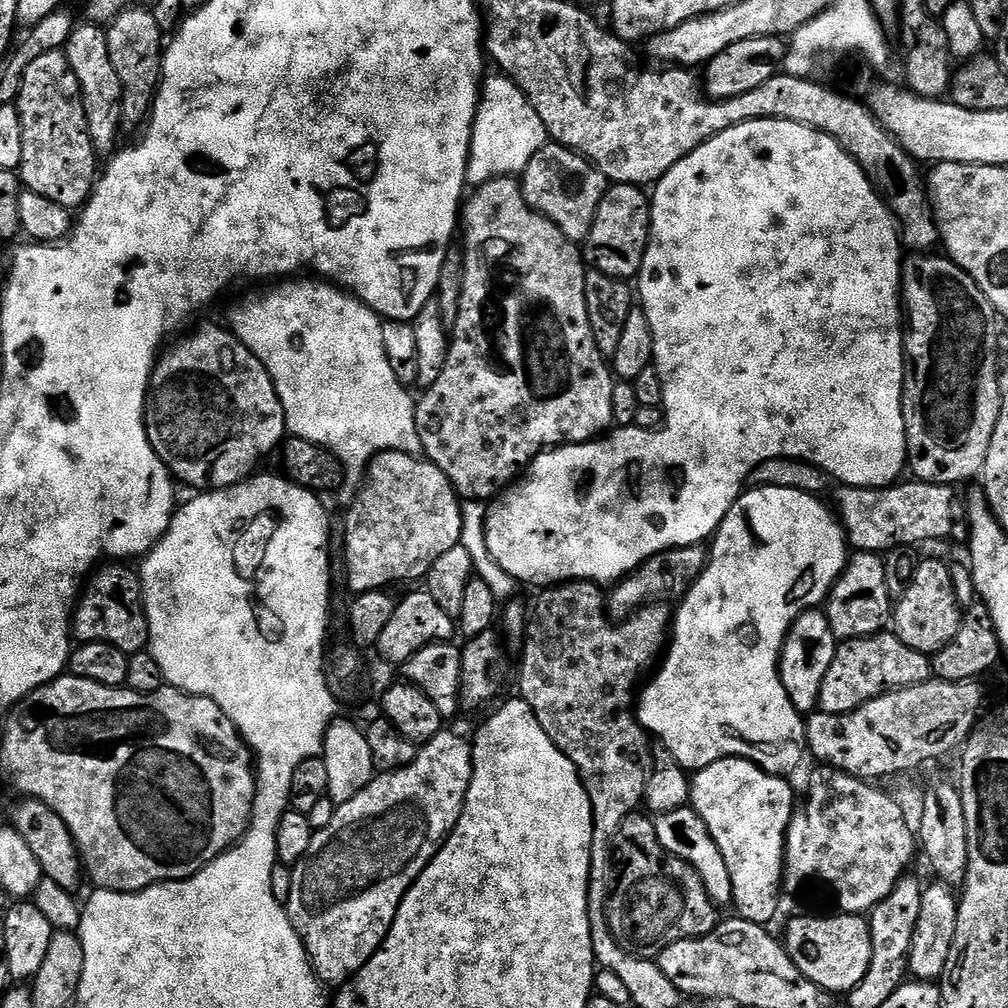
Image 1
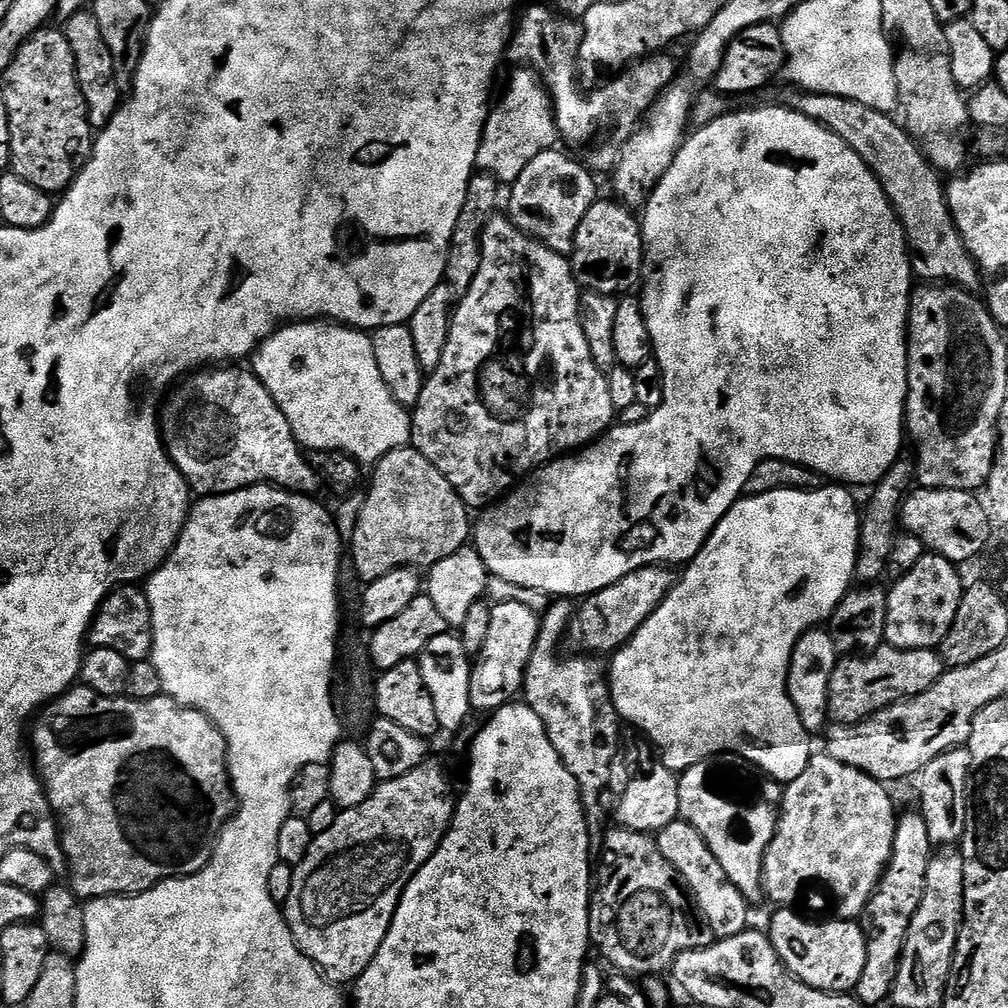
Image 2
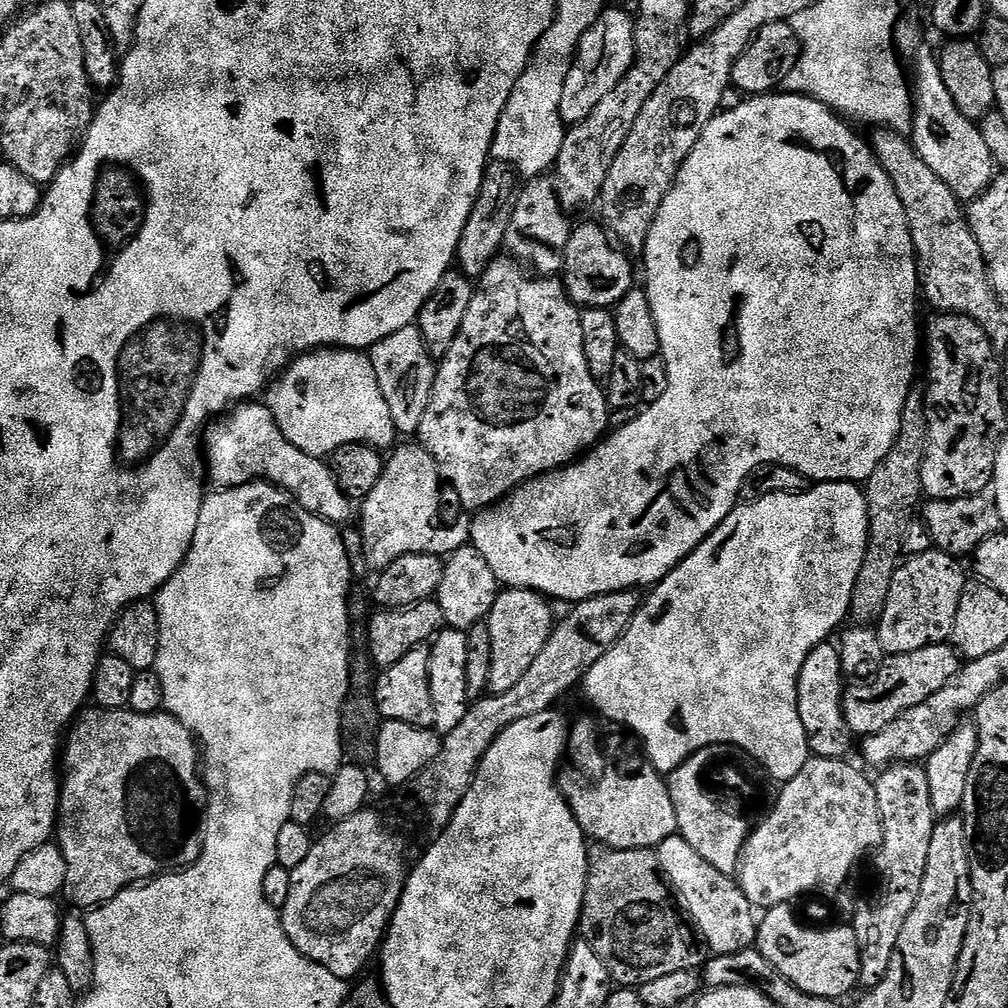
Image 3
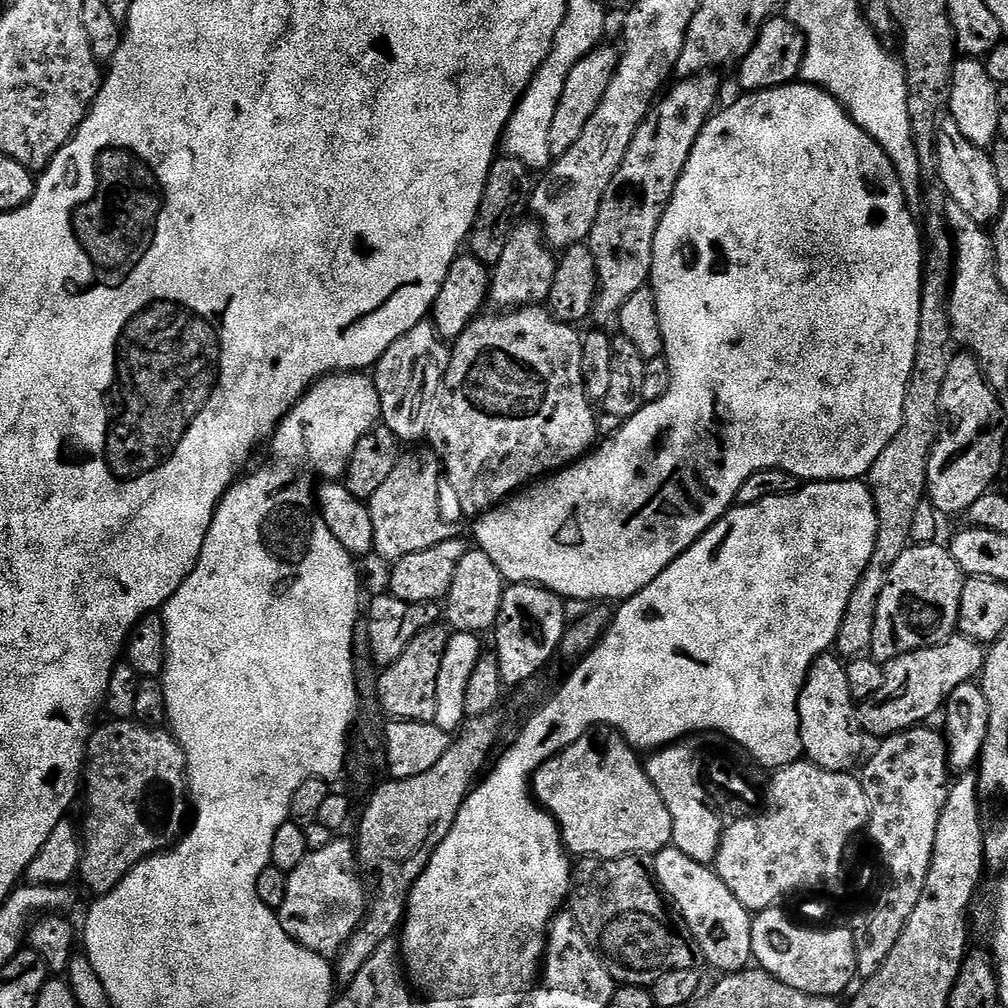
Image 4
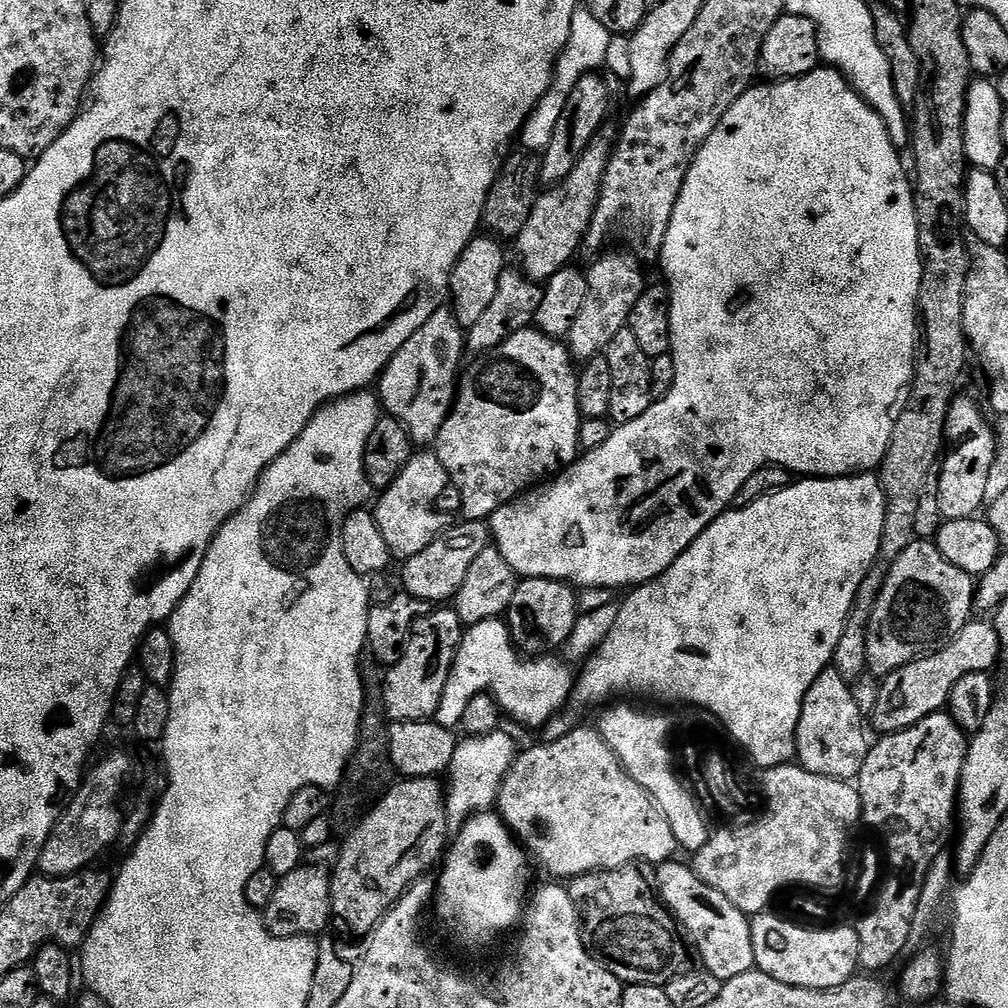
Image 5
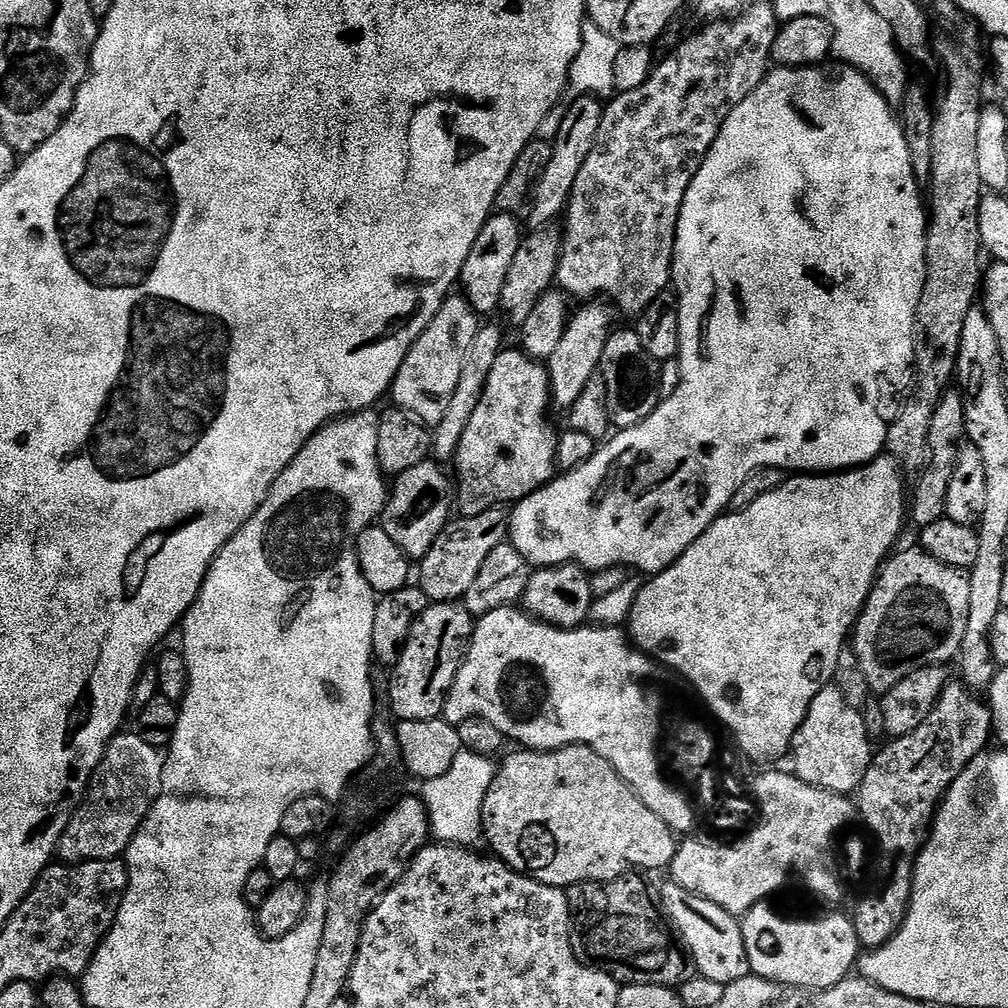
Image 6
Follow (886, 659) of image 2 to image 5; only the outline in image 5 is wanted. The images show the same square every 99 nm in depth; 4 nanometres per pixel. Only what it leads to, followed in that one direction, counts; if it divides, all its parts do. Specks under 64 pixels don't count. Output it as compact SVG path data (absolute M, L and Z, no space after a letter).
M984 618L969 620L943 648L927 656L920 656L883 677L878 706L874 706L870 717L871 727L873 724L877 733L887 734L901 732L922 722L922 718L941 711L947 705L954 686L958 686L959 680L966 678L966 674L991 673L992 667L997 667L999 661L1000 643L991 623Z

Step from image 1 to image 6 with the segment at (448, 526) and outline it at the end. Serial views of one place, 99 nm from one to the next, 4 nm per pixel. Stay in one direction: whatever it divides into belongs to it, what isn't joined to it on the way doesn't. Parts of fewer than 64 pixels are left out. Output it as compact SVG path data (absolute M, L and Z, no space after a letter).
M432 458L422 461L418 466L410 466L410 470L395 477L388 501L384 503L382 527L412 562L423 560L430 546L434 546L440 531L449 524L453 515L451 512L454 512L454 488L448 485L439 467L443 468Z

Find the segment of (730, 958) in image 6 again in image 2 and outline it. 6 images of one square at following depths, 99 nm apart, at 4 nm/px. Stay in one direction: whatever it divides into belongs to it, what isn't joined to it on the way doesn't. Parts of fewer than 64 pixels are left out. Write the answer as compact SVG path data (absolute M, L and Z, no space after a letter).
M677 818L656 836L656 845L658 850L662 850L666 862L670 862L670 866L674 866L674 870L678 870L681 878L688 883L692 899L712 929L713 937L723 938L745 932L749 927L750 901L740 893L738 886L734 886L734 882L730 882L730 878L726 878L726 870L718 866L718 858L714 858L710 846L706 846L702 834L698 834L694 826L690 826L683 818Z

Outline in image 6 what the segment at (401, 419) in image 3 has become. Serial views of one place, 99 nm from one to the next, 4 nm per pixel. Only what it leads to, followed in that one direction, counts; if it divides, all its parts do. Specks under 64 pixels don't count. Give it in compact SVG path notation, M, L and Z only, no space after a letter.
M464 295L449 296L438 314L434 314L430 326L426 326L414 346L410 346L410 354L406 354L402 366L398 366L398 374L390 389L391 403L409 416L415 416L425 426L442 422L442 418L446 418L450 398L454 398L458 377L462 375L462 362L481 327L481 317Z

